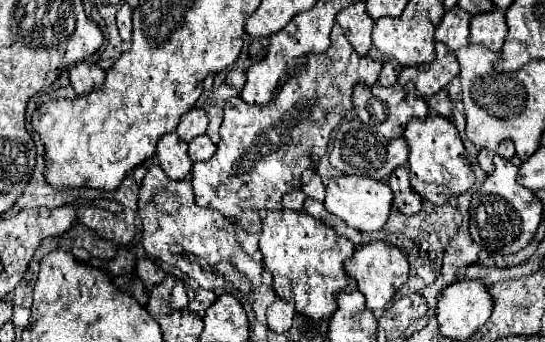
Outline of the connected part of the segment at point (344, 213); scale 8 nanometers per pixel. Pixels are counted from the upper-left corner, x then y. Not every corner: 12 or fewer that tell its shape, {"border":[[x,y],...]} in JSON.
{"border":[[360,175],[332,177],[324,207],[358,231],[388,219],[392,189]]}

